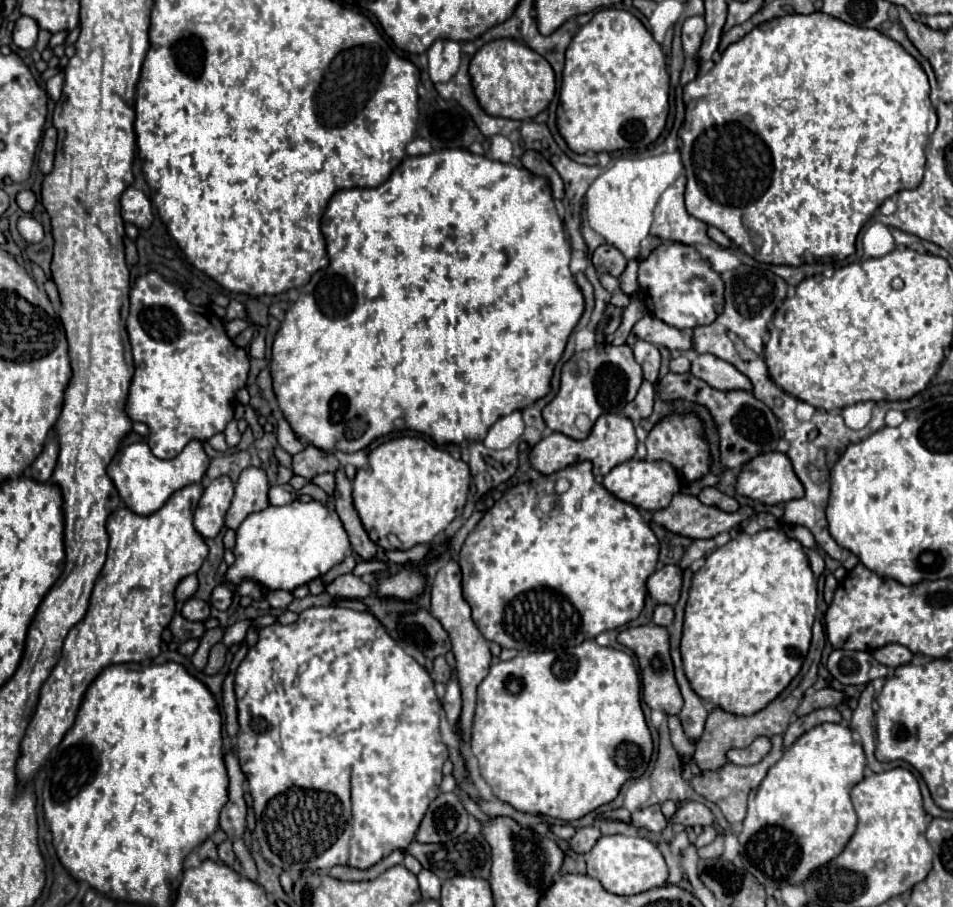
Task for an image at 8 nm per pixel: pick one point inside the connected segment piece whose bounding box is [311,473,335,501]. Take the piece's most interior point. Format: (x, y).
(327, 482)

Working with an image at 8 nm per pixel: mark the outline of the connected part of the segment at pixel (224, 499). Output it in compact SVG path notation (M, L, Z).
M217 477L203 491L195 511L195 529L203 539L213 539L223 527L225 513L233 499L233 483L229 477Z

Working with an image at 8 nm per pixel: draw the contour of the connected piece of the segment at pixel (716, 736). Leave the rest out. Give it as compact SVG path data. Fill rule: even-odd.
M805 663L803 669L799 671L799 675L789 683L789 687L775 699L771 701L765 709L761 709L759 713L755 715L749 715L749 717L739 717L739 715L733 715L733 713L727 713L727 711L721 711L721 709L713 709L707 717L707 723L705 723L705 731L701 735L701 739L695 743L695 753L691 755L691 761L697 763L697 767L701 771L717 771L721 767L725 767L729 763L727 759L727 753L731 749L745 749L753 743L753 739L765 735L765 737L773 737L773 735L781 735L785 733L787 725L789 725L789 719L795 711L795 707L799 705L803 693L815 683L817 679L817 669L815 669L817 663Z

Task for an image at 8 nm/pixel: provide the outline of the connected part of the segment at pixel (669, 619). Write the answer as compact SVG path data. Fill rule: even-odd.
M657 605L653 613L653 623L669 627L673 623L673 607L671 605Z

